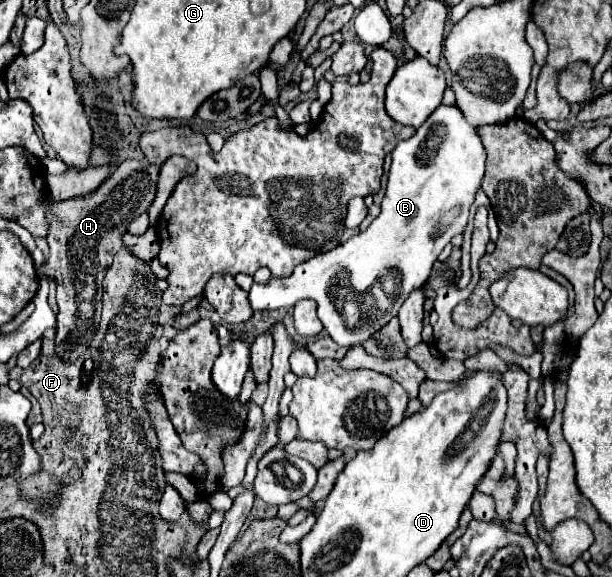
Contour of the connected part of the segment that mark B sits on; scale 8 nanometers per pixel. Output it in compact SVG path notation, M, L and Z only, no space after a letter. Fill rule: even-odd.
M440 105L416 133L400 141L392 151L392 167L388 187L382 201L382 213L370 223L364 233L350 237L328 253L316 255L294 269L290 277L270 277L268 283L254 283L250 289L250 305L254 311L274 311L291 308L303 299L316 299L320 321L334 341L342 347L352 347L366 341L374 331L384 327L406 301L412 289L418 289L430 277L432 265L454 235L464 233L468 211L482 185L486 169L486 149L476 125L470 125L458 105ZM352 299L352 325L346 319L346 303Z

